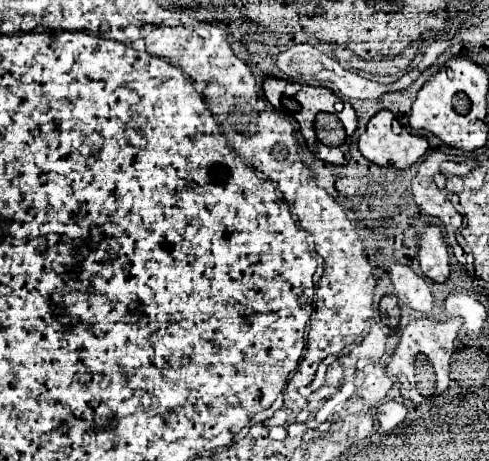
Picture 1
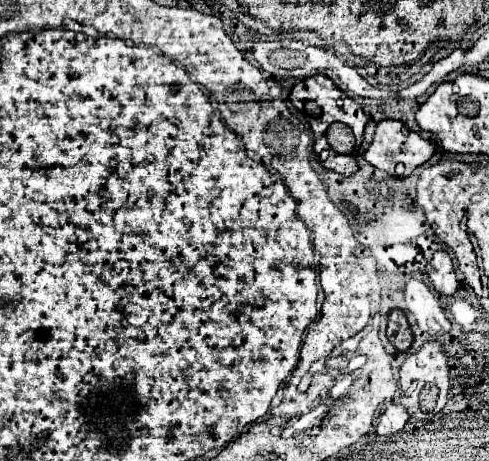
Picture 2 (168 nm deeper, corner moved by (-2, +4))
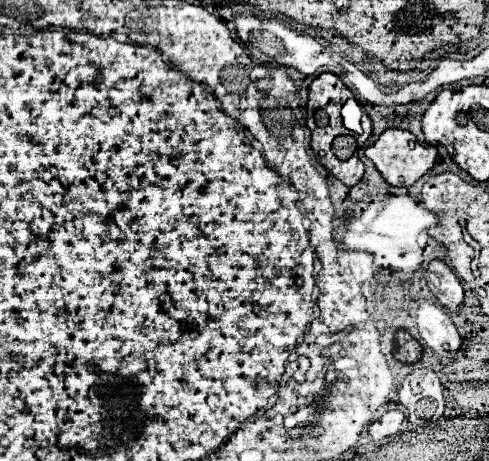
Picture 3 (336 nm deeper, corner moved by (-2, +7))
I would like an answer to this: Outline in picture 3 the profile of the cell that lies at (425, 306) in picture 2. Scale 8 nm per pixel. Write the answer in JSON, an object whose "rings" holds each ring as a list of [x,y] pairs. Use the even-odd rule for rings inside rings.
{"rings":[[[422,302],[418,308],[418,332],[428,348],[434,350],[442,360],[456,360],[456,352],[462,346],[462,338],[450,318],[450,314],[434,306],[432,302]]]}

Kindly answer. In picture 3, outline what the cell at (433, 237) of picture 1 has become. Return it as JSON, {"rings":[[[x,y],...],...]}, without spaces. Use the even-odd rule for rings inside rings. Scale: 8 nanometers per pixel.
{"rings":[[[442,260],[430,262],[428,288],[450,314],[458,314],[460,306],[464,304],[464,290],[456,274]]]}

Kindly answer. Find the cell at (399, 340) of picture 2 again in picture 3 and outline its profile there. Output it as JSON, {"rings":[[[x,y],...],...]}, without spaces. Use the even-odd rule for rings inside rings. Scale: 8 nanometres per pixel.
{"rings":[[[400,330],[396,336],[396,348],[394,348],[394,356],[398,362],[402,364],[416,364],[422,358],[422,346],[412,340],[412,336],[406,330]]]}

